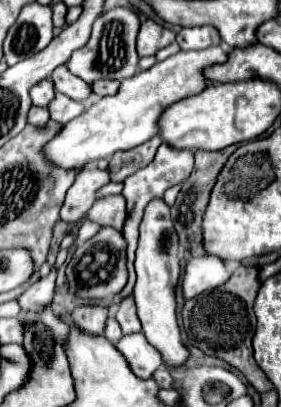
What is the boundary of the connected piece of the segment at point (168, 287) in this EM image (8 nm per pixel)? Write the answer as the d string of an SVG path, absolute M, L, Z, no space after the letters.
M156 199L146 207L144 219L140 223L140 241L134 263L138 277L134 285L134 301L142 321L142 331L146 339L162 353L168 369L178 369L190 359L190 351L182 341L180 325L176 319L176 285L180 279L180 259L182 247L178 235L174 233L170 209L164 199Z

